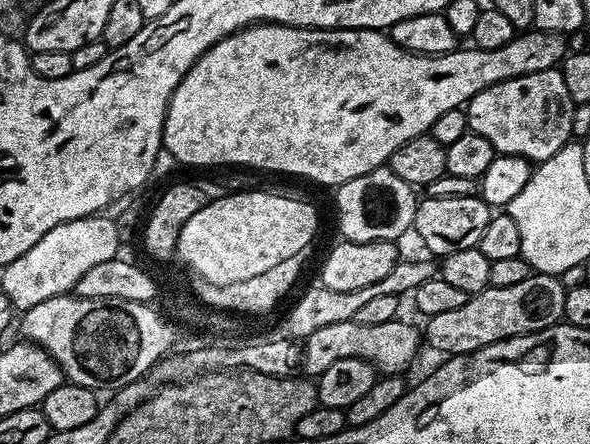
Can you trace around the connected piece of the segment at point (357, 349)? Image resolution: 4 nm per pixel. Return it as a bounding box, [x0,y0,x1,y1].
[303,319,423,379]

